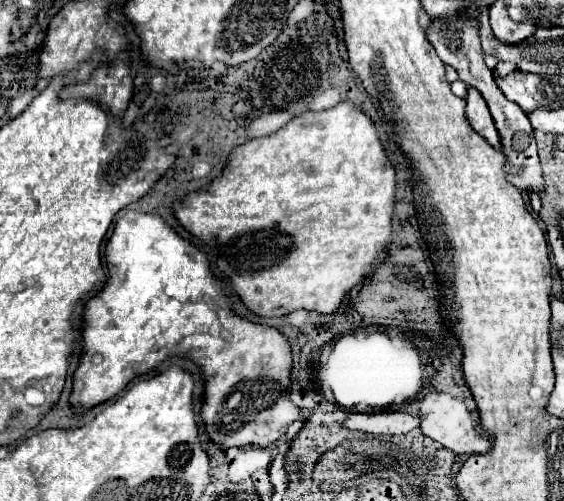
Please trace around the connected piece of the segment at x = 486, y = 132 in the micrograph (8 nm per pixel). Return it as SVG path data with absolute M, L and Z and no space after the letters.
M469 89L465 101L467 101L467 119L469 119L471 127L487 143L491 143L495 149L503 149L501 141L499 141L499 131L495 129L495 121L491 121L491 113L487 109L487 103L479 95L479 91L477 89Z

